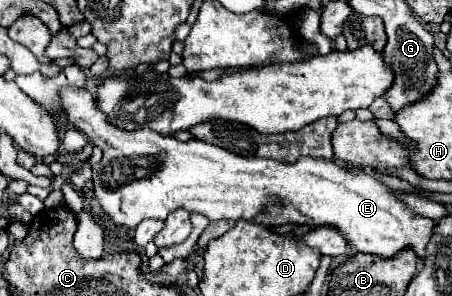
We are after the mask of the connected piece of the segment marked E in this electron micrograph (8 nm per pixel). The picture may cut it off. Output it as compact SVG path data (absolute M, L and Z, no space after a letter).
M64 86L60 92L60 114L80 130L94 146L104 154L102 160L92 168L94 198L100 202L102 210L118 226L136 228L146 218L164 220L170 212L182 208L190 214L204 214L208 220L248 220L262 226L330 226L340 232L346 244L354 252L366 252L380 258L394 258L400 250L414 250L418 258L426 258L426 244L430 242L436 220L416 214L404 200L394 196L394 190L384 182L366 172L350 172L326 158L302 156L296 162L282 162L274 158L242 158L230 150L222 150L208 142L188 140L180 142L174 136L162 136L154 130L120 130L108 122L108 116L98 108L96 98L88 90L78 90L78 86Z

